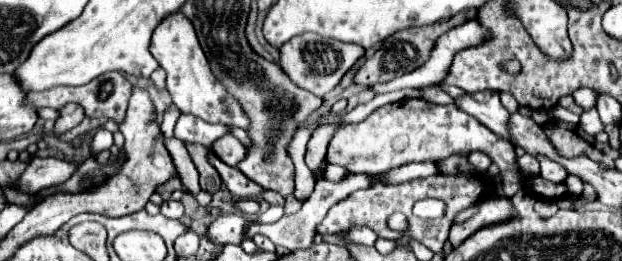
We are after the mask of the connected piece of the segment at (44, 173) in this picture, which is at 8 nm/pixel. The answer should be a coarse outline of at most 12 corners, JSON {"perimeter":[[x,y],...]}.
{"perimeter":[[35,158],[19,184],[25,192],[61,186],[79,164]]}

